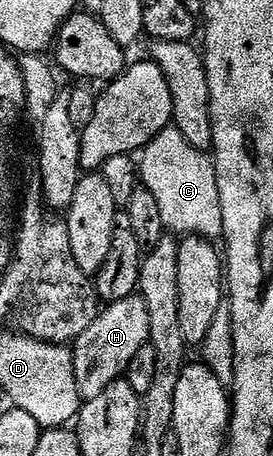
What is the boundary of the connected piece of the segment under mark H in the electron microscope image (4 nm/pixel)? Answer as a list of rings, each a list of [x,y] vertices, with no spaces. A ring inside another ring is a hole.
[[[142,297],[125,298],[119,302],[109,303],[99,313],[97,320],[73,343],[74,371],[76,384],[83,400],[100,396],[108,384],[119,381],[125,375],[132,356],[140,352],[142,346],[150,340],[150,321],[148,308]]]

